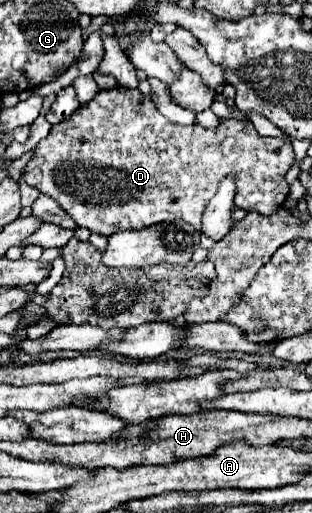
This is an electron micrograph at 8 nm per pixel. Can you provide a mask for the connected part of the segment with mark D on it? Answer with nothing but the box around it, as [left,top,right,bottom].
[23,89,295,237]

